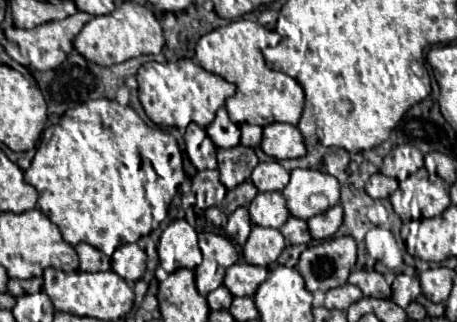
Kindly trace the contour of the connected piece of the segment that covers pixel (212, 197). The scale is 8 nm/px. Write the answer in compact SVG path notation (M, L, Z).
M218 169L198 172L192 179L192 190L196 195L195 207L200 210L219 207L227 193L227 188L220 182Z

